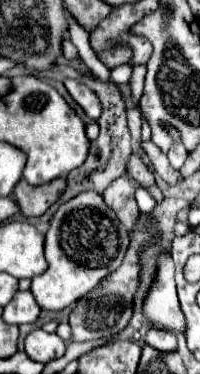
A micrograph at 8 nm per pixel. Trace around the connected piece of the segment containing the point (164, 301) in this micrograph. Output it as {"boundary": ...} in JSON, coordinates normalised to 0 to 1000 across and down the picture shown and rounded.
{"boundary":[[[800,684],[790,738],[730,791],[720,840],[790,877],[830,877],[830,882],[880,877],[880,882],[920,888],[920,840],[900,834],[900,813],[890,813],[890,791],[880,791],[870,706],[860,706],[850,684]]]}

